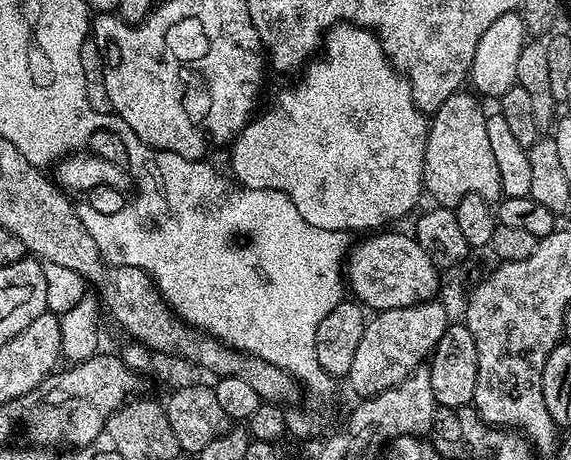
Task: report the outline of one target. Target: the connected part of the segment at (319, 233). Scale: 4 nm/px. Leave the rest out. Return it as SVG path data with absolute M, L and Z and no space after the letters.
M129 132L123 133L122 139L126 149L128 170L136 183L136 190L138 186L138 195L132 198L132 201L123 210L112 216L104 216L104 212L96 212L96 208L87 205L83 205L78 210L84 228L88 228L88 232L94 243L98 245L98 251L102 254L103 259L111 266L131 266L146 271L153 278L154 283L158 285L158 292L163 300L170 305L171 310L182 321L193 326L195 330L202 331L203 334L211 334L213 338L220 339L225 346L241 350L243 354L251 354L252 357L264 360L268 364L278 362L278 358L270 358L270 350L274 350L274 354L278 354L278 346L274 346L274 338L278 338L278 342L286 342L286 338L282 338L282 334L278 334L278 330L290 330L290 334L294 334L294 338L306 338L306 342L310 342L310 330L316 330L320 320L324 320L324 316L328 316L332 305L330 290L326 286L343 285L344 263L352 249L351 235L345 230L316 228L312 224L308 224L308 220L304 220L304 216L300 216L296 204L292 204L292 200L284 192L245 188L229 190L225 180L209 166L209 161L185 158L171 150L158 150L155 146L148 145L144 140L138 139Z

